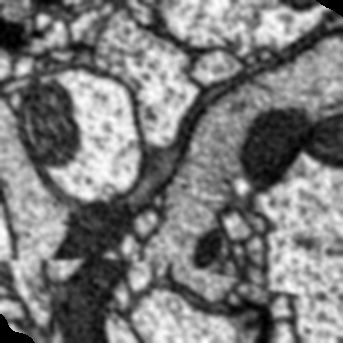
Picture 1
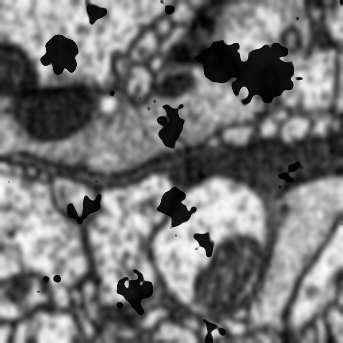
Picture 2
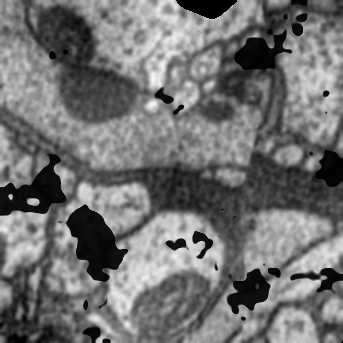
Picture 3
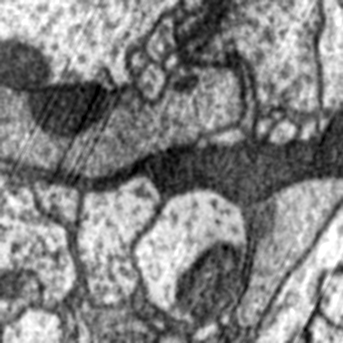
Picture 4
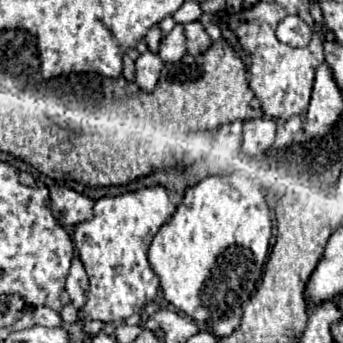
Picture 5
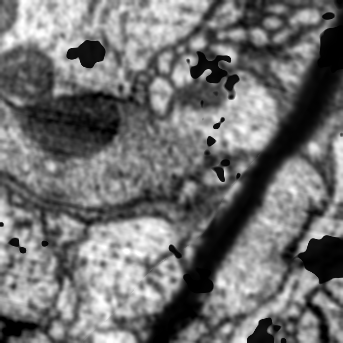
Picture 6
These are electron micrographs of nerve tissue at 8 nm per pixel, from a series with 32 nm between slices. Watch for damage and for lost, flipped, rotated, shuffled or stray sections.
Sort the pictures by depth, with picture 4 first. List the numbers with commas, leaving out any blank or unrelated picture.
4, 3, 2, 1, 5, 6

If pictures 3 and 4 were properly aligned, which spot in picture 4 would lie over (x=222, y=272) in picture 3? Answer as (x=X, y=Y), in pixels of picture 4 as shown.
(x=249, y=231)

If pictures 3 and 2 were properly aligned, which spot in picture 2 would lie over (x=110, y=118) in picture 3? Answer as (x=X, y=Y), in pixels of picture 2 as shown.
(x=74, y=130)

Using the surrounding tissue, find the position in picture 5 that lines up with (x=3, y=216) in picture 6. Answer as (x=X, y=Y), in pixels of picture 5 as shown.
(x=11, y=196)

